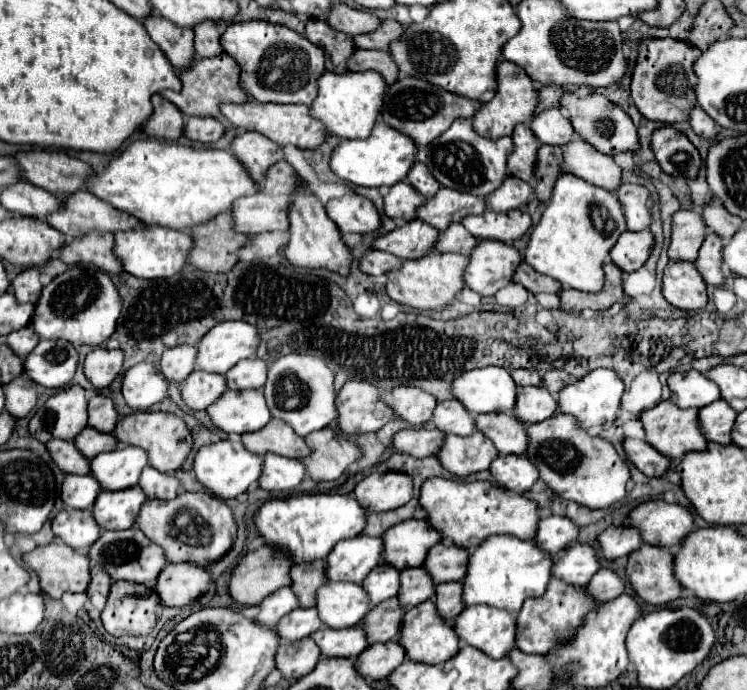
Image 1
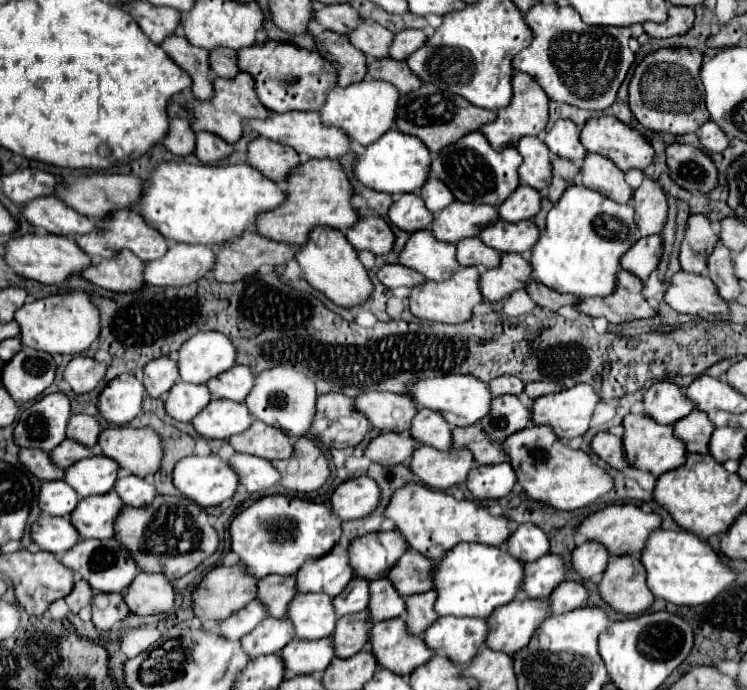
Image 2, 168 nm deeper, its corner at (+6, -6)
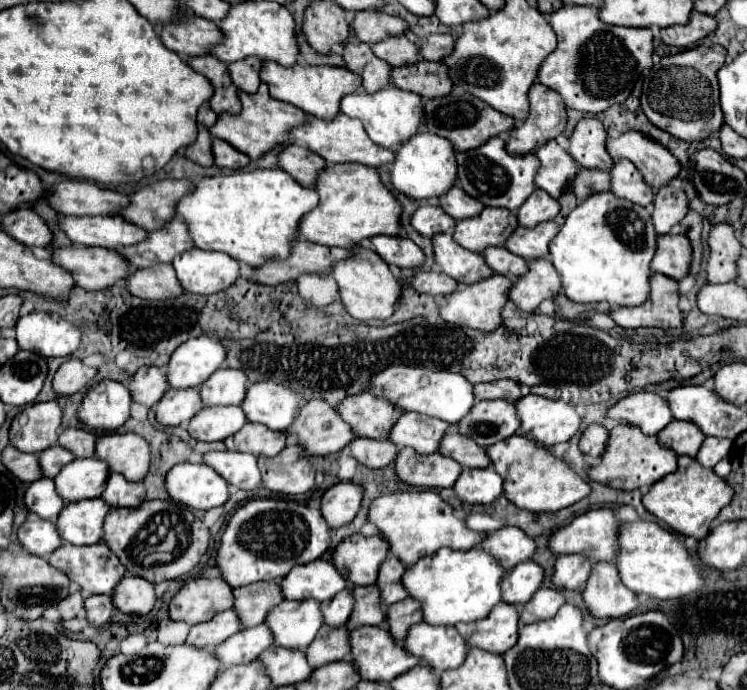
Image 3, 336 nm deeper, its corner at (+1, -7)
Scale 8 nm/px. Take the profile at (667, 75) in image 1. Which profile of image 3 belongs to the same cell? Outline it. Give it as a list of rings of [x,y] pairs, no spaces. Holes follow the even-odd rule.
[[[700,45],[662,57],[646,75],[640,95],[642,111],[652,125],[682,141],[704,141],[710,133],[720,129],[724,119],[718,101],[716,71],[722,67],[724,57],[726,49],[722,45]]]

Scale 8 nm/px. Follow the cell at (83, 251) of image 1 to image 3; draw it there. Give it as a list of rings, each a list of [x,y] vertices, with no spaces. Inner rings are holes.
[[[156,263],[146,269],[130,271],[124,285],[140,299],[168,299],[182,295],[182,287],[170,263]]]

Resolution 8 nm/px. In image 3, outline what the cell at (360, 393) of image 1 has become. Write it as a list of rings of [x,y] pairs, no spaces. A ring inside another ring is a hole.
[[[324,399],[304,403],[288,431],[298,435],[298,445],[304,447],[308,457],[338,453],[356,439],[352,427],[340,419],[338,409],[330,407]]]

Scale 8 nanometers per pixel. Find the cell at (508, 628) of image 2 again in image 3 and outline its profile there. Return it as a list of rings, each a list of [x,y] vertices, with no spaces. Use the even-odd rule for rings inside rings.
[[[500,601],[484,621],[460,623],[456,629],[466,637],[470,647],[480,647],[490,653],[506,653],[516,645],[516,637],[520,631],[520,611],[516,605],[508,605]]]

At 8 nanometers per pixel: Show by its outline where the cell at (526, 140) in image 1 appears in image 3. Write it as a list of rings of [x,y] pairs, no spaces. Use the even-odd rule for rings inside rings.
[[[554,139],[546,141],[546,145],[536,151],[536,157],[540,159],[540,169],[534,179],[536,187],[544,189],[546,193],[550,193],[550,197],[558,199],[576,175],[574,159],[564,149],[560,149]]]

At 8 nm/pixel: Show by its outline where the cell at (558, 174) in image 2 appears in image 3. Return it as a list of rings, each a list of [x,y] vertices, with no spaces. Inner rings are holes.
[[[580,167],[574,181],[570,183],[570,189],[576,195],[576,199],[582,201],[588,197],[588,193],[608,191],[608,185],[610,185],[610,173],[608,171]]]

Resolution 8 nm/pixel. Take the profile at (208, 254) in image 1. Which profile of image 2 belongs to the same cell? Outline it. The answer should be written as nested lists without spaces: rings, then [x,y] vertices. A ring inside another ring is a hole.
[[[247,230],[243,234],[243,238],[237,238],[237,240],[231,240],[223,246],[219,246],[215,250],[215,256],[217,256],[217,264],[215,268],[211,270],[211,274],[219,280],[219,282],[239,282],[243,280],[245,276],[249,274],[255,274],[261,266],[283,266],[287,264],[291,258],[295,258],[297,254],[297,246],[291,246],[291,244],[285,244],[285,242],[275,242],[275,240],[269,240],[265,236],[261,236],[259,232],[255,230]]]

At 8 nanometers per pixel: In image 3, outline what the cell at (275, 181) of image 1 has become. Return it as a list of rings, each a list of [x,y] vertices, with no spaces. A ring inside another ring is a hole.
[[[360,163],[326,165],[316,179],[316,191],[320,203],[306,213],[298,225],[298,239],[306,239],[318,245],[352,249],[360,241],[374,235],[398,235],[398,219],[402,207],[394,195],[380,183],[374,167]]]

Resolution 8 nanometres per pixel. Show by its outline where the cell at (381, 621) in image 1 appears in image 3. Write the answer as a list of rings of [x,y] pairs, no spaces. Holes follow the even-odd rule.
[[[324,625],[316,639],[306,649],[308,663],[316,669],[340,659],[350,659],[350,643],[348,643],[348,629],[342,627],[328,627]]]

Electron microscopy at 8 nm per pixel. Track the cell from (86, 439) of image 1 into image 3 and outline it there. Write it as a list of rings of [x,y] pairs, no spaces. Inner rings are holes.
[[[54,445],[52,449],[46,449],[44,453],[40,453],[40,465],[44,471],[44,477],[54,479],[58,475],[58,471],[68,465],[74,459],[74,455],[70,451],[66,451],[60,445]]]

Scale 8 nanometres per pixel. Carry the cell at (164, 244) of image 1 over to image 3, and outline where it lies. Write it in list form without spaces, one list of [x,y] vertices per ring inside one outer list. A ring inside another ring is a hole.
[[[192,247],[172,261],[176,277],[184,291],[210,295],[230,287],[240,275],[240,263],[230,255]]]

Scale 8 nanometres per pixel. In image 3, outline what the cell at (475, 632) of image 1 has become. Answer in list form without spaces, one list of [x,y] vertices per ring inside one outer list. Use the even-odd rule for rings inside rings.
[[[430,623],[414,625],[408,631],[404,647],[408,653],[420,657],[422,663],[434,667],[436,671],[460,667],[468,653],[468,643],[456,627]]]

